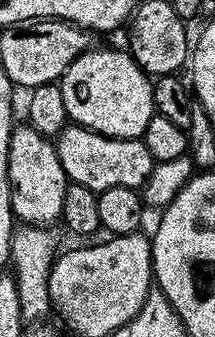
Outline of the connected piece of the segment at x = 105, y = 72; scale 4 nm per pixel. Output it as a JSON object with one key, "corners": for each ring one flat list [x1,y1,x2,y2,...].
{"corners":[[90,48,75,59,59,80,63,92,63,104,69,118,78,126,99,132,108,138,141,138,147,124,153,119,153,82,150,75,139,68,133,55,121,50,96,50]]}

